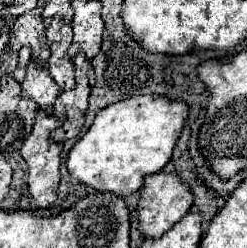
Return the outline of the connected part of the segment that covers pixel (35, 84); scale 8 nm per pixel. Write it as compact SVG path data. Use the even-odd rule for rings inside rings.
M30 59L26 77L22 81L22 97L34 99L46 113L52 113L58 95L60 89L56 81L50 77L46 65L38 65L34 59Z

